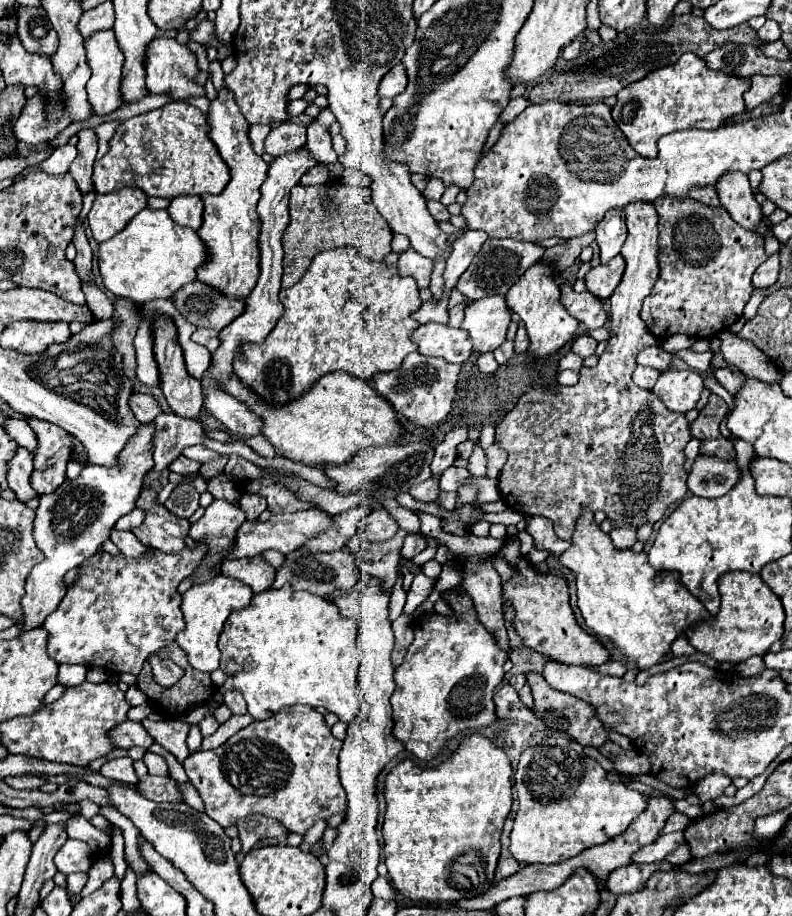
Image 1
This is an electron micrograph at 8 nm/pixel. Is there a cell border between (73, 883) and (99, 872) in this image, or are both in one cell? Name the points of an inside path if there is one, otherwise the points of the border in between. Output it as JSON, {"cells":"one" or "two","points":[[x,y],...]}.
{"cells":"two","points":[[81,895],[82,889],[84,888],[86,881],[88,880],[87,872]]}

